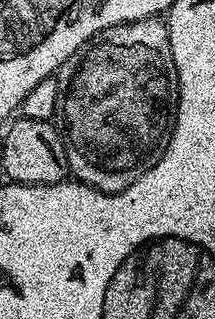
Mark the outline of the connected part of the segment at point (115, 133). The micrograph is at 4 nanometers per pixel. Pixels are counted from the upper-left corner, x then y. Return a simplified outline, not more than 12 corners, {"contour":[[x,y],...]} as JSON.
{"contour":[[166,20],[114,25],[59,69],[74,180],[125,191],[179,106]]}

